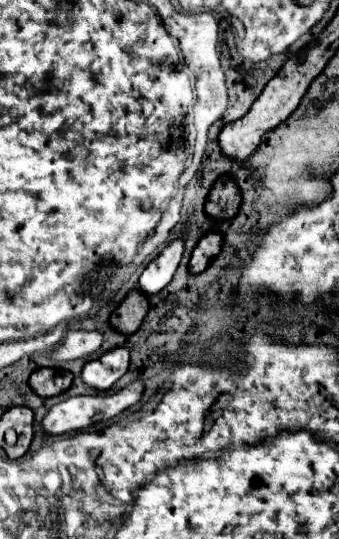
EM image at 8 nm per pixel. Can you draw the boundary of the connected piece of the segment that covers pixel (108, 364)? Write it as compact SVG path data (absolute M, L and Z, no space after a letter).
M114 347L100 359L88 361L82 369L82 379L90 387L106 391L128 371L128 365L130 365L130 351L126 347Z

